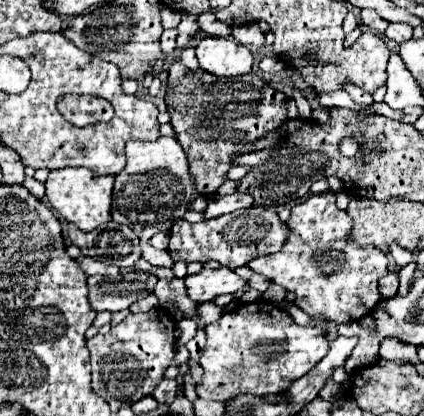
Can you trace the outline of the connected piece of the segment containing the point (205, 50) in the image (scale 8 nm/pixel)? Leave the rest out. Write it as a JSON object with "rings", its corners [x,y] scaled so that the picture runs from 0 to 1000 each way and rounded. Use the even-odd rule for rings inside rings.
{"rings":[[[472,91],[462,139],[481,173],[519,188],[552,188],[594,173],[594,125],[547,91]]]}

